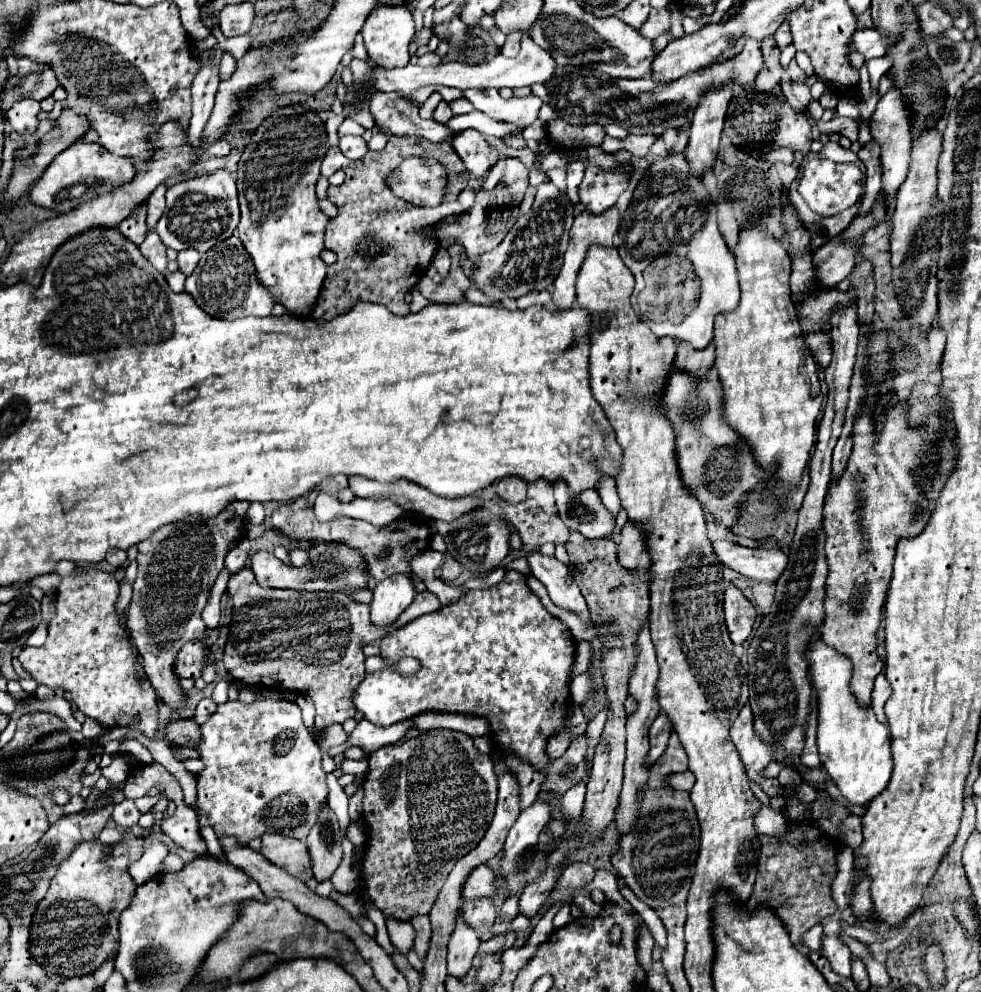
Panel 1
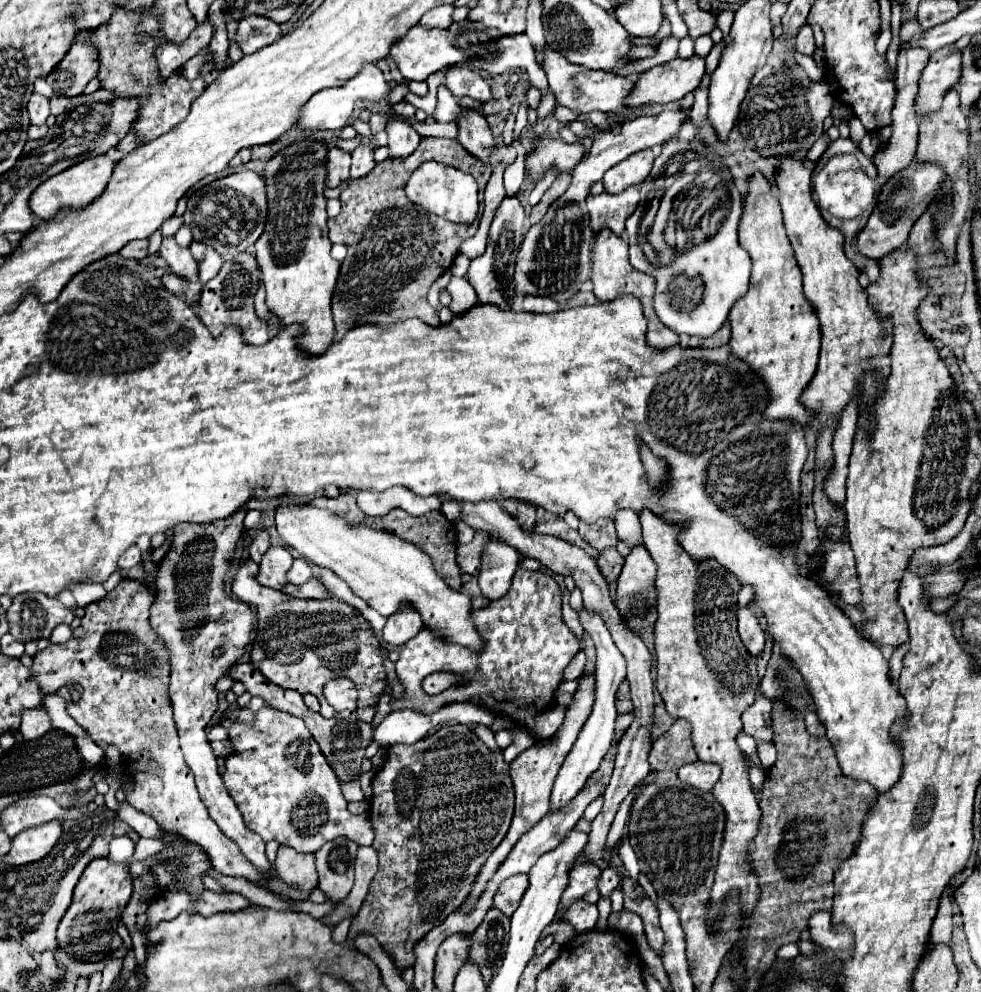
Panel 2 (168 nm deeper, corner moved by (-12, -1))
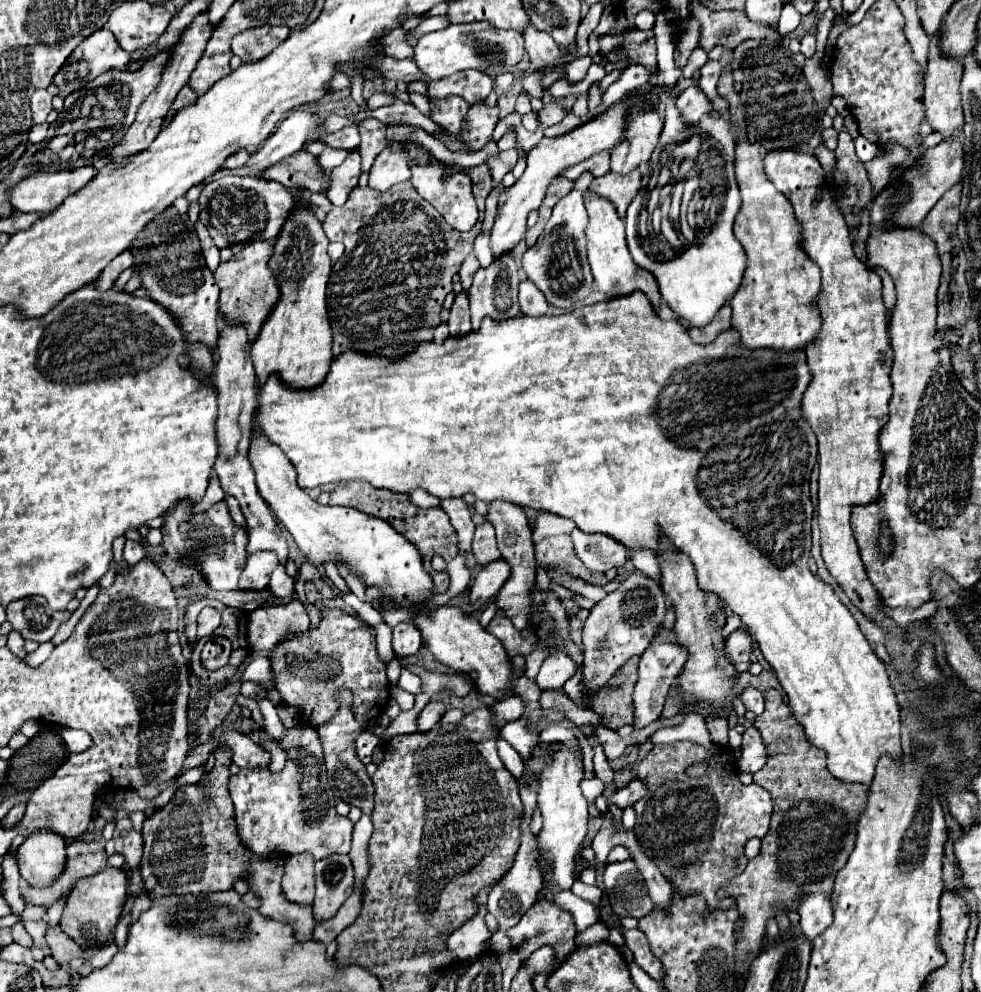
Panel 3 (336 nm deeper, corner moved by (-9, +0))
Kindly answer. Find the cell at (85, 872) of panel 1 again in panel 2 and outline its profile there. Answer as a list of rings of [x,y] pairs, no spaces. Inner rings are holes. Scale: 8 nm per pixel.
[[[95,859],[95,863],[87,865],[83,871],[83,879],[79,879],[73,895],[73,903],[67,909],[67,915],[61,919],[57,929],[59,947],[67,951],[77,961],[103,961],[111,957],[111,951],[123,945],[117,925],[121,923],[121,913],[131,899],[133,877],[129,873],[129,865],[113,863],[109,859]]]

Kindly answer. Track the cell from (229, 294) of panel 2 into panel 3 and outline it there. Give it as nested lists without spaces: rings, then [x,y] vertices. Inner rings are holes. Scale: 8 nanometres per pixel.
[[[220,320],[220,332],[218,332],[218,344],[216,344],[216,354],[218,354],[218,364],[214,370],[216,378],[216,390],[220,398],[220,412],[218,412],[218,422],[216,422],[216,434],[220,440],[220,454],[216,458],[216,474],[220,478],[220,486],[226,494],[234,496],[246,516],[248,524],[248,554],[256,554],[262,550],[274,550],[280,558],[280,562],[288,560],[288,544],[282,534],[280,524],[268,510],[266,502],[256,490],[254,484],[254,470],[248,460],[248,448],[250,448],[250,434],[252,434],[252,410],[256,406],[254,392],[256,392],[256,374],[254,374],[254,364],[252,364],[252,354],[250,354],[250,340],[248,332],[244,326],[232,326],[232,322]]]

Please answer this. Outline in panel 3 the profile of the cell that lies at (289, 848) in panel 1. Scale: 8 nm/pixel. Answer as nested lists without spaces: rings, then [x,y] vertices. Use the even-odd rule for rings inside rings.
[[[290,854],[284,858],[282,890],[290,902],[312,904],[315,897],[314,858],[310,854]]]

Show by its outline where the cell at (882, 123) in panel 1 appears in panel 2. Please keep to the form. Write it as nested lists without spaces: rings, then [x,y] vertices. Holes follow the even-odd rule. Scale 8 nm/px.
[[[951,45],[931,53],[931,59],[919,81],[919,95],[915,101],[917,115],[923,117],[939,109],[943,95],[961,77],[961,51]]]

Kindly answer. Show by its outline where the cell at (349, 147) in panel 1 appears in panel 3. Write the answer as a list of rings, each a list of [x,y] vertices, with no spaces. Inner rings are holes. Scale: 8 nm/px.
[[[354,152],[340,166],[336,166],[332,170],[332,184],[326,190],[326,196],[334,206],[342,206],[346,202],[346,198],[348,198],[350,188],[354,188],[358,184],[360,160],[362,160],[360,154]]]

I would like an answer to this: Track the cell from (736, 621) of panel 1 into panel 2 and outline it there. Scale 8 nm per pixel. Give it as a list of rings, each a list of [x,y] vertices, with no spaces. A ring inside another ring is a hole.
[[[749,607],[739,609],[739,637],[751,655],[759,655],[765,645],[765,633]]]

